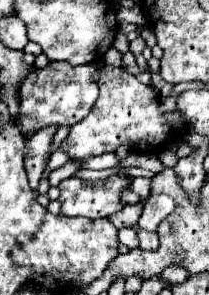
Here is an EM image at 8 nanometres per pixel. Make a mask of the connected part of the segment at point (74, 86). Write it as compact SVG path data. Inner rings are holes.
M50 63L42 71L32 71L20 95L20 125L22 131L38 131L48 125L74 125L82 121L94 107L98 99L98 83L94 75L98 73L100 65L80 65L72 67L70 63Z

